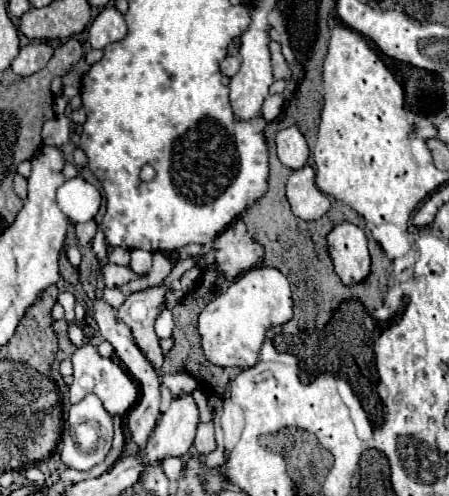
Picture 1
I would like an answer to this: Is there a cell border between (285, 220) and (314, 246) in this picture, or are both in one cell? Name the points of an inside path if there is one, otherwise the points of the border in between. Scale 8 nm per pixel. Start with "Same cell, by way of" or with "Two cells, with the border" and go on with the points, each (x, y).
Same cell, by way of (294, 237)

